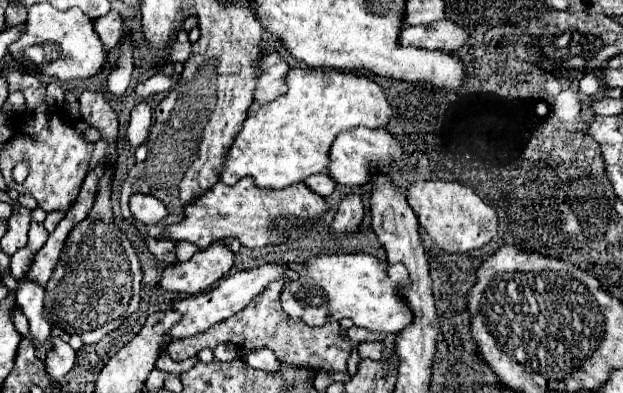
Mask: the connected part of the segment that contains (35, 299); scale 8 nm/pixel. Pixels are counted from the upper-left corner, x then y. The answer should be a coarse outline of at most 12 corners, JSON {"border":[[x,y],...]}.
{"border":[[24,268],[16,304],[26,314],[32,338],[44,342],[52,325],[44,320],[44,288]]}

